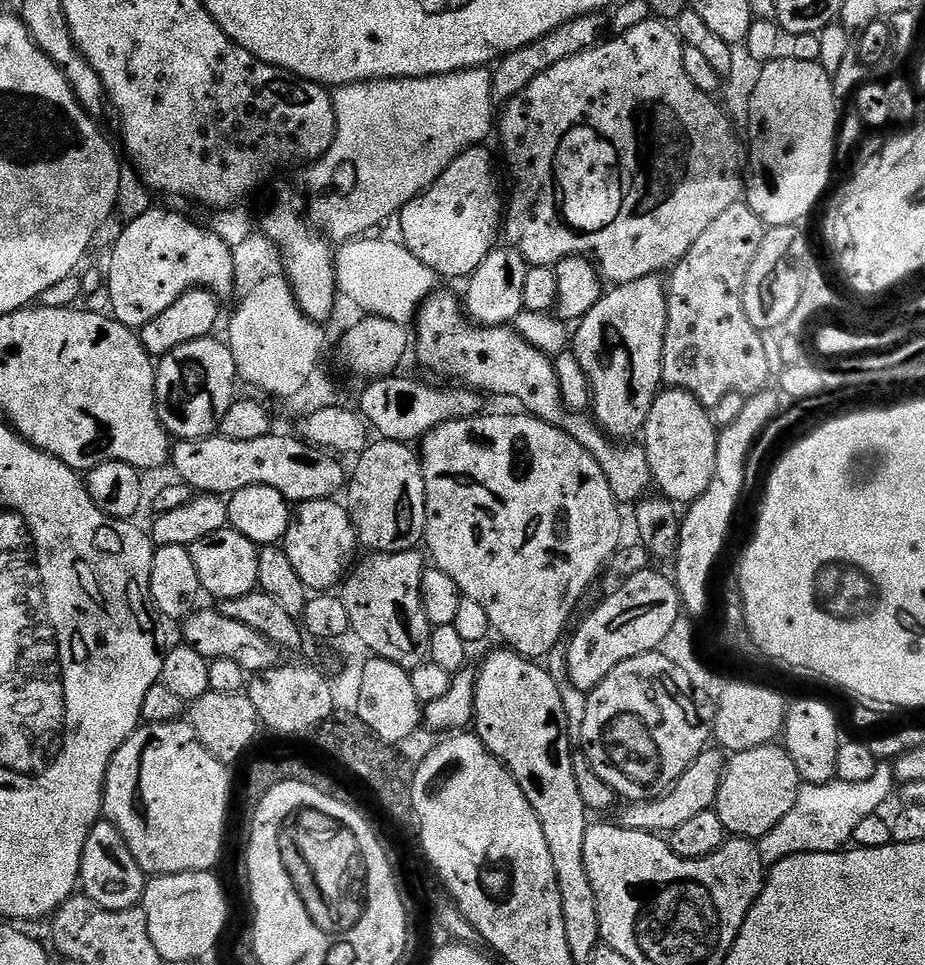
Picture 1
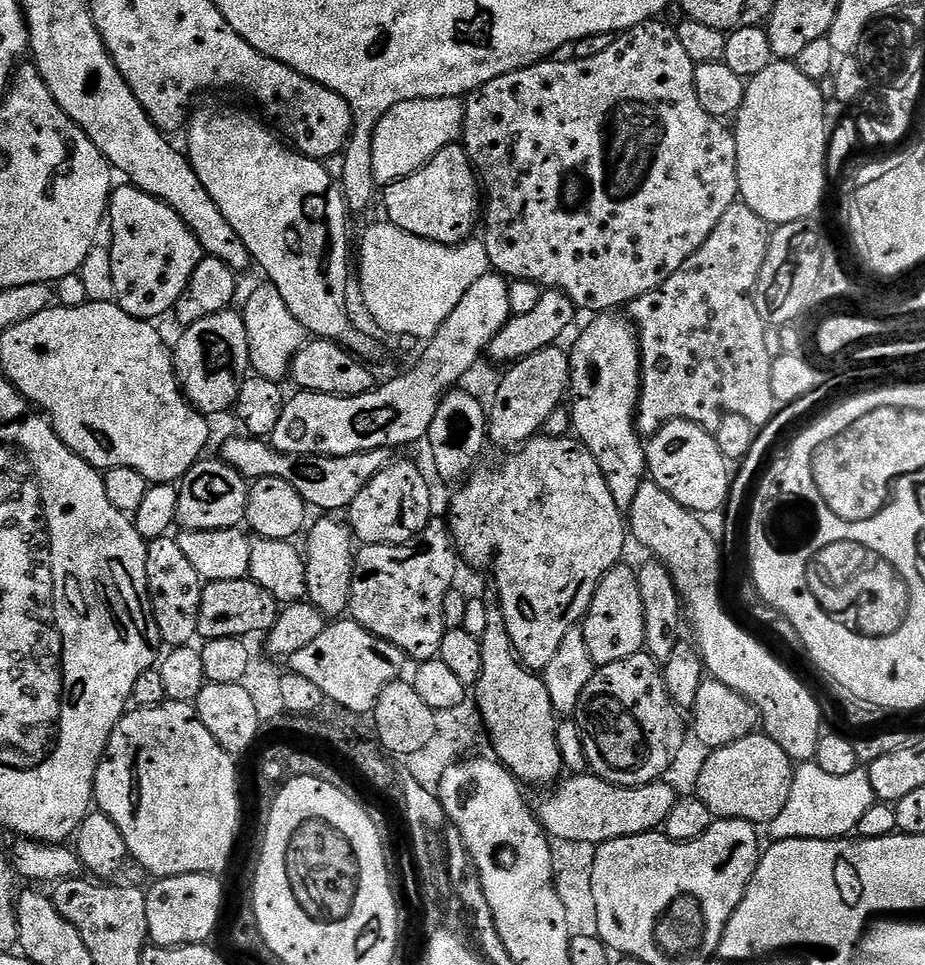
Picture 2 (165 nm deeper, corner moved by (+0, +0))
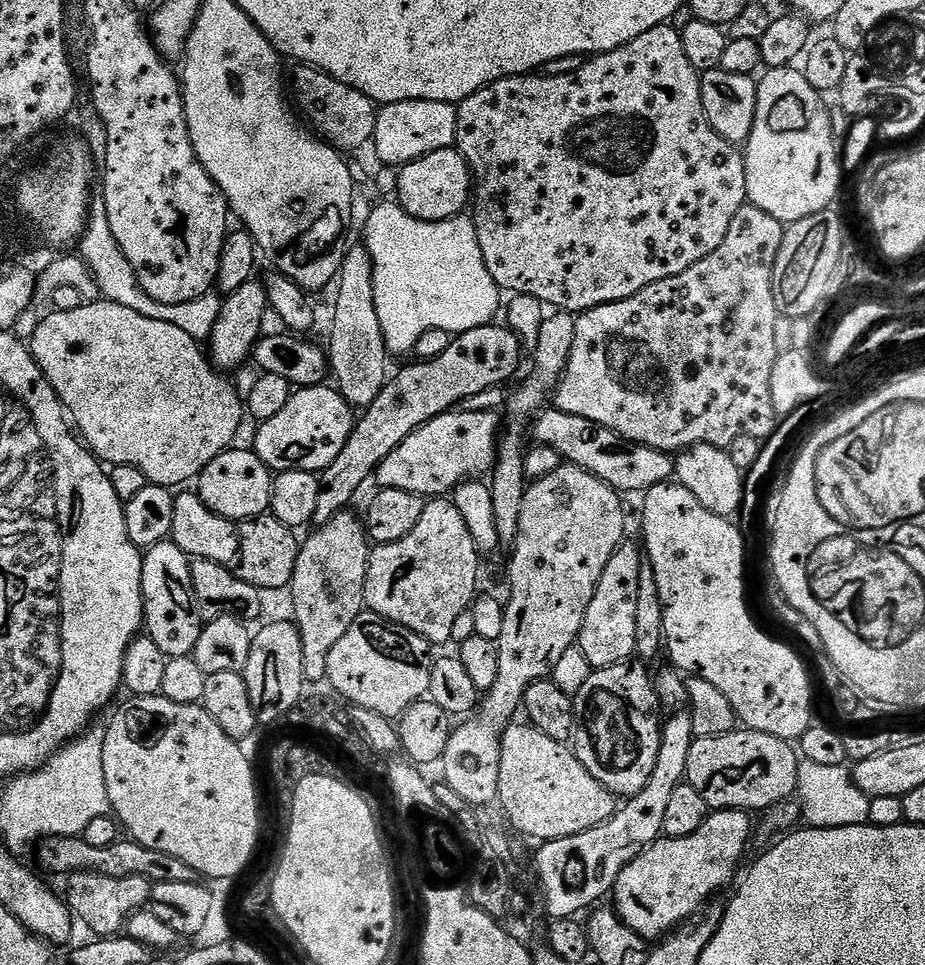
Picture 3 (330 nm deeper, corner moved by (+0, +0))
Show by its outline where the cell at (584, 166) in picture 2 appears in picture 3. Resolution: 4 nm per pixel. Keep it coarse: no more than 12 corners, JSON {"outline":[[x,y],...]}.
{"outline":[[671,23],[456,108],[505,293],[585,313],[748,199]]}

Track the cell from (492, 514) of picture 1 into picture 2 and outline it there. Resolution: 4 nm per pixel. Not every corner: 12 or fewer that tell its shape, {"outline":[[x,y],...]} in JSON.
{"outline":[[537,434],[453,491],[459,559],[492,564],[540,674],[621,563],[588,445]]}

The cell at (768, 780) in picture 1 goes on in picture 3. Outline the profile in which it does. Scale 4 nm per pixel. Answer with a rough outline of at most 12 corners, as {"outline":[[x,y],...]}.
{"outline":[[693,739],[686,783],[712,810],[763,813],[796,791],[787,740]]}

